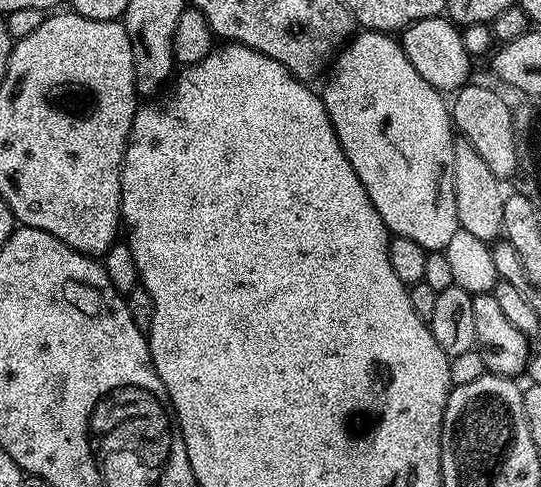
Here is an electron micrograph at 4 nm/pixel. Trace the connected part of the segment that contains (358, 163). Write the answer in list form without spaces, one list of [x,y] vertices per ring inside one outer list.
[[[378,30],[357,33],[337,53],[327,78],[328,83],[322,89],[324,107],[346,152],[346,160],[350,160],[350,168],[358,172],[358,180],[362,180],[362,188],[366,188],[366,196],[370,196],[370,204],[378,208],[378,216],[382,216],[395,237],[414,240],[414,244],[422,244],[429,252],[443,252],[446,244],[450,244],[450,236],[458,229],[454,127],[445,95],[418,76],[414,64],[406,60],[406,52],[391,33]]]

